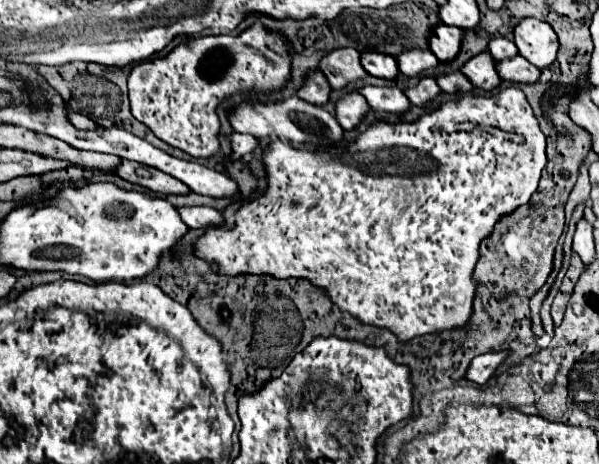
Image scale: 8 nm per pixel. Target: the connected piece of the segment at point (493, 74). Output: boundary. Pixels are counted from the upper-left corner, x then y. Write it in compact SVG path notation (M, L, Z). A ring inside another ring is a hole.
M485 51L485 53L479 53L473 59L469 59L461 71L463 71L463 75L469 77L469 81L473 81L475 87L493 91L501 85L501 77L499 77L495 65L497 65L495 59L489 55L489 51Z

